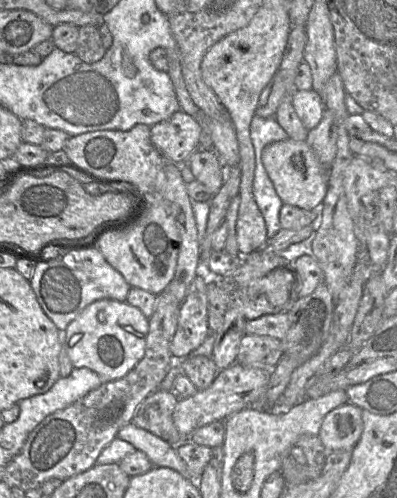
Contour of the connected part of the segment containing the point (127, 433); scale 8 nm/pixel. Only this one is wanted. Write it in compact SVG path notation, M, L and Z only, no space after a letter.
M131 422L119 429L116 436L132 444L136 450L144 452L153 466L171 468L192 480L186 463L176 451L176 446Z

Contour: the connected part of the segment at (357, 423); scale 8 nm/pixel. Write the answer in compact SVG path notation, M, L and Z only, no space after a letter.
M348 402L328 414L316 435L327 451L352 449L363 431L361 408Z

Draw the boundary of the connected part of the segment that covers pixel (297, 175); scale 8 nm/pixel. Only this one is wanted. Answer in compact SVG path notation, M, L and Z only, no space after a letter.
M288 138L266 145L261 154L262 163L277 194L284 204L312 210L323 204L327 193L329 172L306 141Z

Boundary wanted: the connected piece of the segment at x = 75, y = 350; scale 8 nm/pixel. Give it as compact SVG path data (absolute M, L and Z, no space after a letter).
M99 299L87 305L63 331L63 345L76 368L89 368L99 375L103 382L116 380L127 374L143 357L149 329L148 318L135 306L126 301Z

